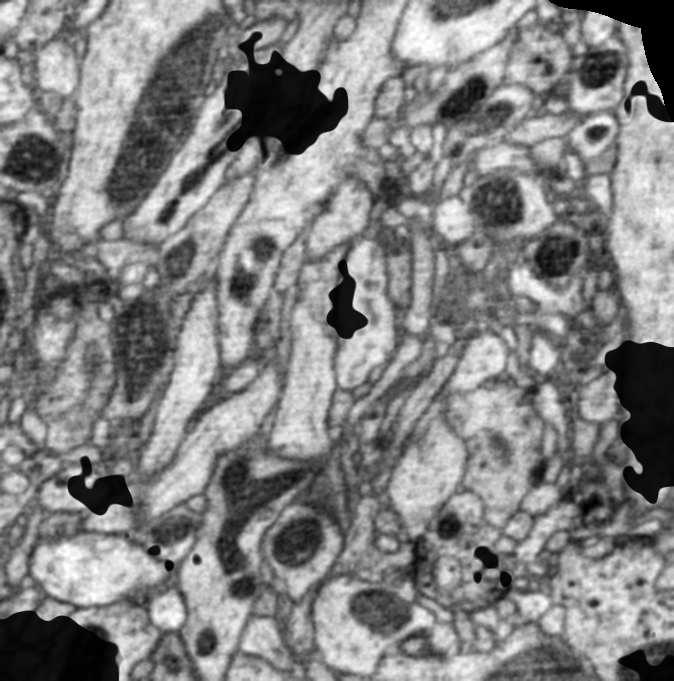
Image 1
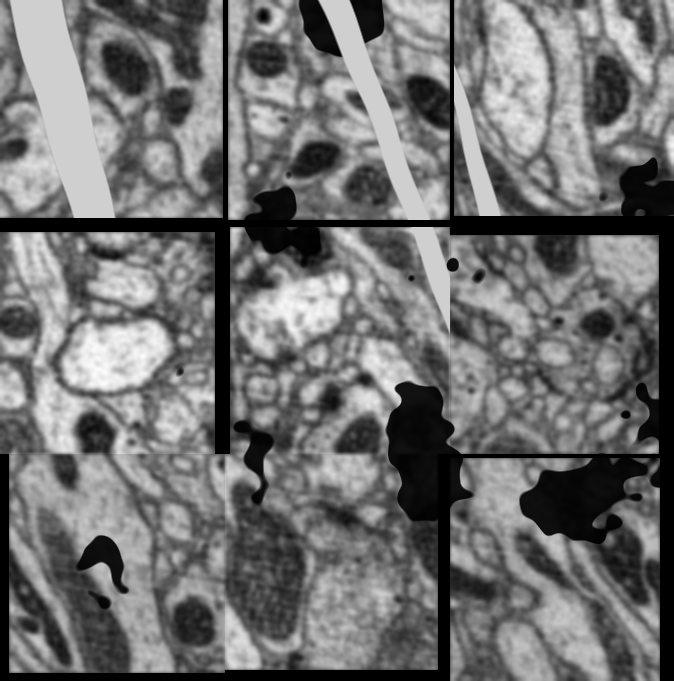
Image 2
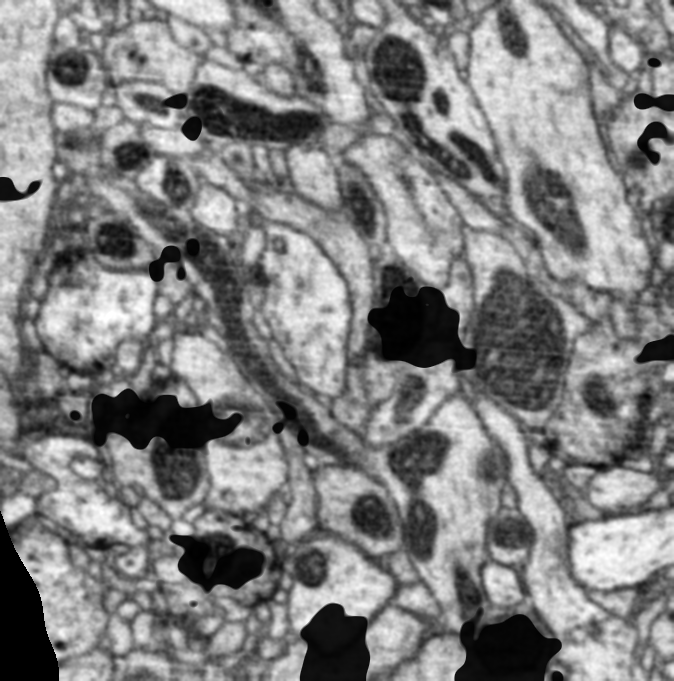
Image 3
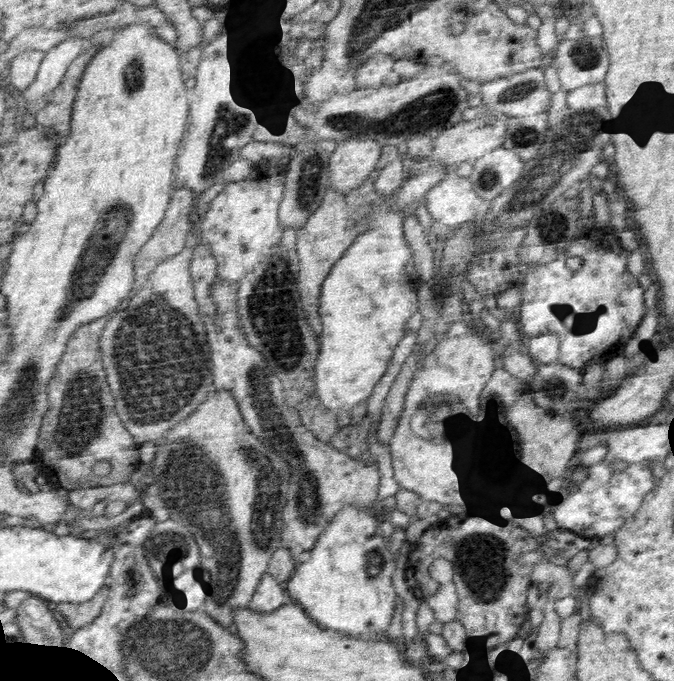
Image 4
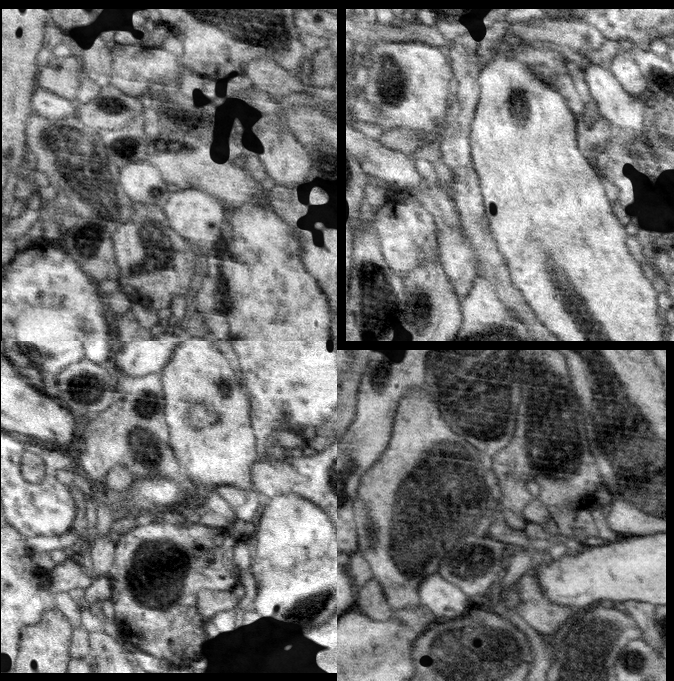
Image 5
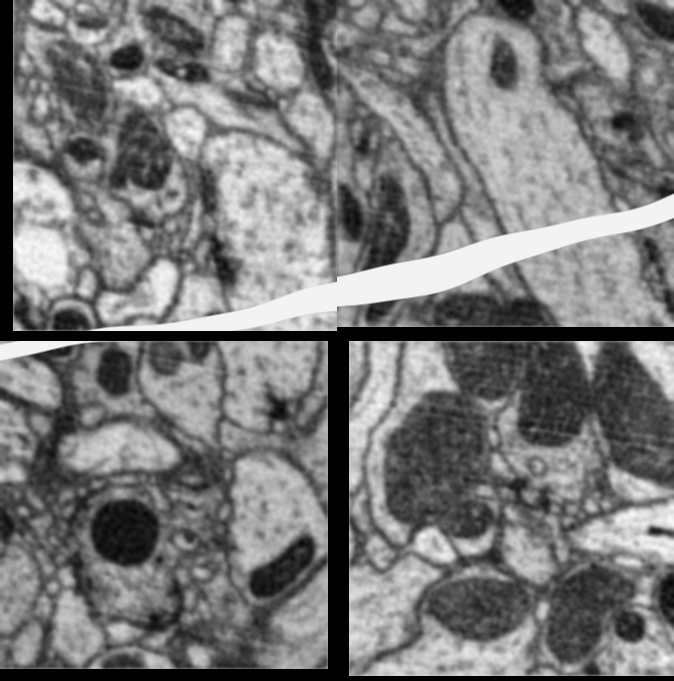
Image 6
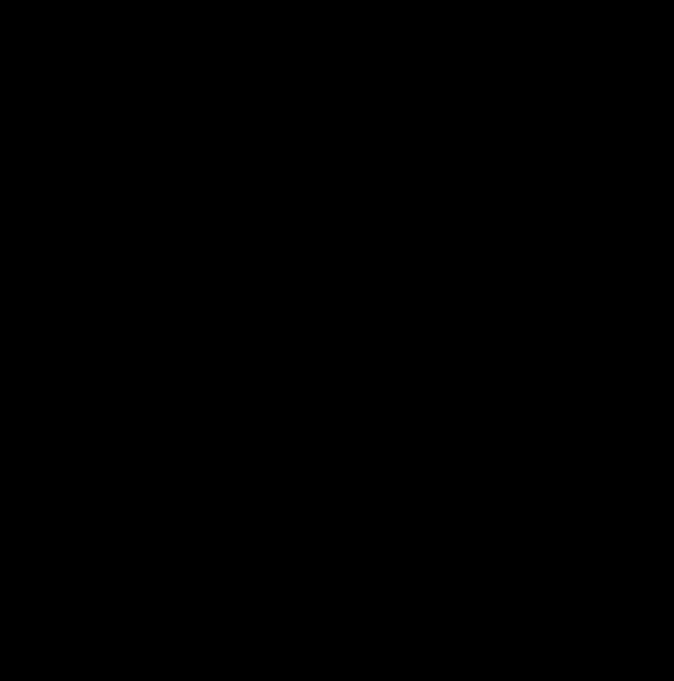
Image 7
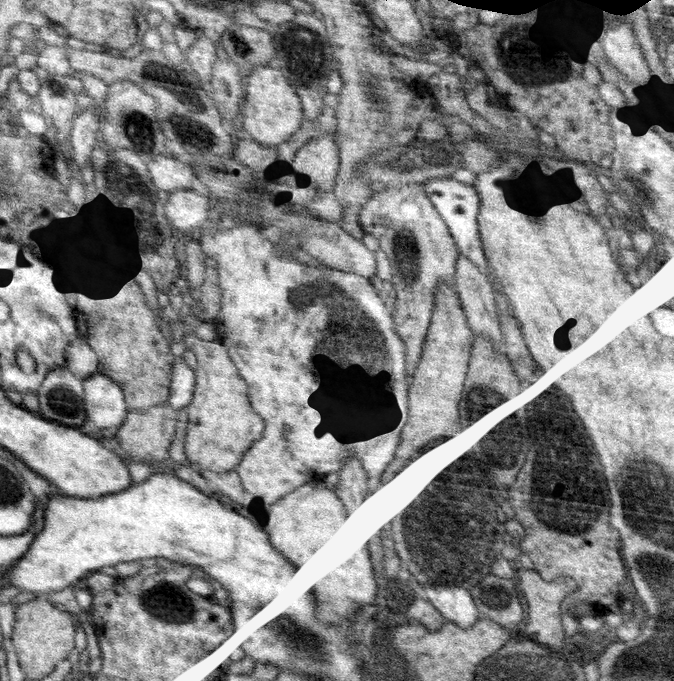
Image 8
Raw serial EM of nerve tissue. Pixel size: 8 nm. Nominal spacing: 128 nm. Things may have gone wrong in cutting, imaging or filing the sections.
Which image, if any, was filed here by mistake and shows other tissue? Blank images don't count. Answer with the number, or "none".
none

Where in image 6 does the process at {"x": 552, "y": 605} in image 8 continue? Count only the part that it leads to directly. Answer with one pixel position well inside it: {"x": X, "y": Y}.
{"x": 523, "y": 554}

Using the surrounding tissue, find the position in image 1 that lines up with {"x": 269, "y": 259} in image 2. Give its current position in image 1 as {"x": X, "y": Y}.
{"x": 589, "y": 262}

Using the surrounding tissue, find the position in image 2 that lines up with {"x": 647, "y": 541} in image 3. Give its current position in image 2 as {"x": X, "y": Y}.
{"x": 159, "y": 340}

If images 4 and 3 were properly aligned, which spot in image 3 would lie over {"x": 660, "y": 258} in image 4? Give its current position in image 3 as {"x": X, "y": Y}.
{"x": 8, "y": 276}

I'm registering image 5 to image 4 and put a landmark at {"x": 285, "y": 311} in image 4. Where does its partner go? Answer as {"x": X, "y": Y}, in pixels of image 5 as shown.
{"x": 366, "y": 325}

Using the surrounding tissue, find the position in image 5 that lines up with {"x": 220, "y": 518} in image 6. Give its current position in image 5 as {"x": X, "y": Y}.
{"x": 252, "y": 555}

